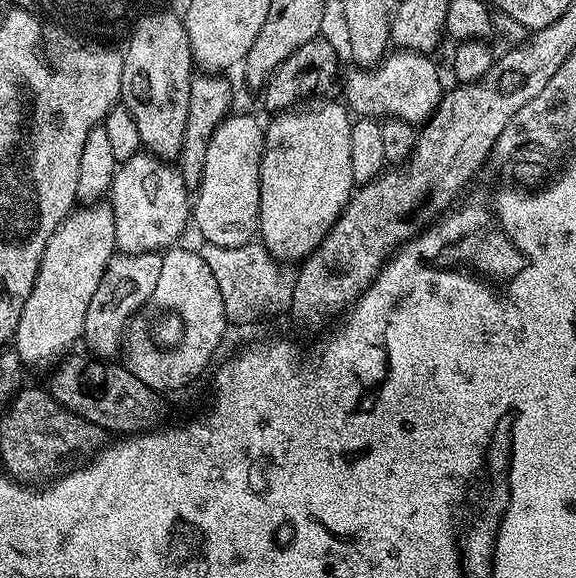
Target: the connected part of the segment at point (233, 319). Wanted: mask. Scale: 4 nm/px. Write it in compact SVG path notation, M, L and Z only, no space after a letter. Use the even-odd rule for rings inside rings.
M254 239L233 248L204 242L197 252L215 276L223 297L225 317L232 324L249 323L265 315L288 312L292 308L299 267L291 263L280 264L260 241Z

